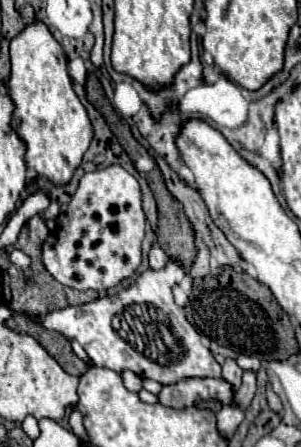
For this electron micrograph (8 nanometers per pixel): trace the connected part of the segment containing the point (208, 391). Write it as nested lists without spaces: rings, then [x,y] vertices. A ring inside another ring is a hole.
[[[184,379],[176,385],[162,387],[158,399],[166,407],[184,409],[194,407],[198,399],[218,399],[222,405],[228,405],[234,397],[230,391],[230,383],[224,379]]]

